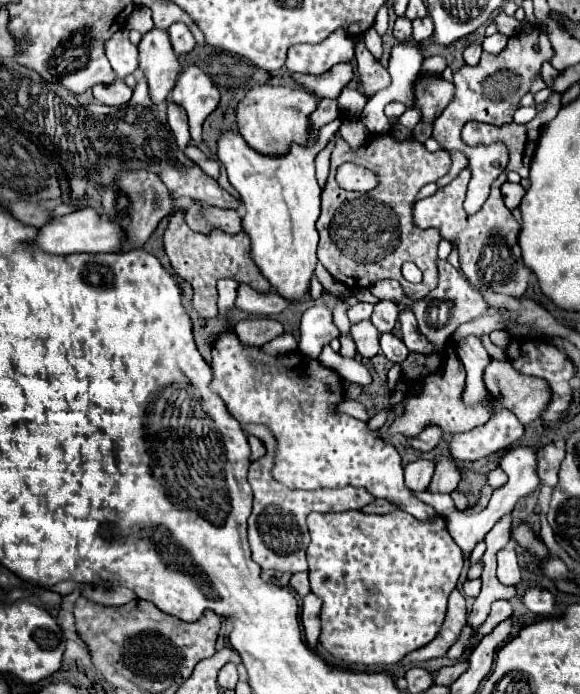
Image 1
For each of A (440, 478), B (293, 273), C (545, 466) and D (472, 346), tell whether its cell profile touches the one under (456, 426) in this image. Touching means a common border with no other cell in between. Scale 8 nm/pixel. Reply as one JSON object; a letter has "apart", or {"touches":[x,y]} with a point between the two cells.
{"A":"apart","B":"apart","C":"apart","D":{"touches":[465,380]}}

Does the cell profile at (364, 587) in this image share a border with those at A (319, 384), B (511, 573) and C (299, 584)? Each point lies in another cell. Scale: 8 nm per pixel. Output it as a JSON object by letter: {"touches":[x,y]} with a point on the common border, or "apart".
{"A":{"touches":[416,517]},"B":"apart","C":{"touches":[309,581]}}

